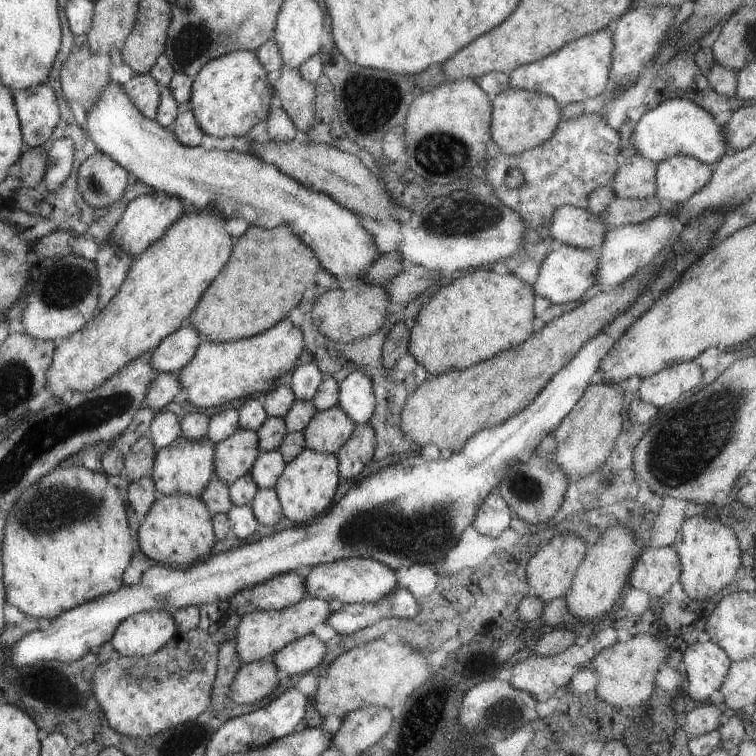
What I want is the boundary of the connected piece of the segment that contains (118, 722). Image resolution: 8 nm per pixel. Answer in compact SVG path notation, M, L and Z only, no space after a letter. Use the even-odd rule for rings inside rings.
M197 627L175 633L149 656L119 656L99 664L91 674L91 692L103 716L119 734L146 738L193 720L209 706L218 645Z

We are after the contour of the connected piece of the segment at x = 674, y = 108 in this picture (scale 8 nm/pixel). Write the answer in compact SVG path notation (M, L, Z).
M671 98L663 101L655 108L642 114L632 126L632 130L629 132L628 139L625 142L629 142L629 146L635 150L634 153L637 156L641 156L645 160L651 160L655 164L672 155L685 155L709 165L717 162L730 150L729 146L725 144L721 126L715 124L712 115L707 110L703 110L701 106L697 106L697 104L683 98Z

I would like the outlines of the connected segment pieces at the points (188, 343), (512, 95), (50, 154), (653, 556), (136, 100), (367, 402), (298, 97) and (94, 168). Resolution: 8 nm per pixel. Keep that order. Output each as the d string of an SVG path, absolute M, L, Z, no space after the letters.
M183 326L168 334L153 350L149 351L147 364L159 372L178 372L188 360L193 358L197 346L201 344L197 330Z
M509 88L494 96L490 102L490 139L506 155L519 155L547 141L558 126L561 107L553 98L521 90Z
M59 137L51 148L47 150L45 161L45 174L42 182L45 190L57 190L71 170L73 162L73 143L71 137Z
M645 547L631 567L627 585L653 596L667 597L667 592L679 580L680 562L671 547Z
M133 73L129 80L121 84L121 90L143 116L153 119L158 104L159 90L157 82L148 73Z
M352 371L338 383L339 408L355 425L367 423L375 406L370 378L361 371Z
M280 68L281 74L272 87L273 94L279 99L280 108L293 122L295 130L307 134L313 124L314 84L305 82L299 70Z
M96 151L77 168L77 190L91 208L107 209L127 188L127 171L103 152Z

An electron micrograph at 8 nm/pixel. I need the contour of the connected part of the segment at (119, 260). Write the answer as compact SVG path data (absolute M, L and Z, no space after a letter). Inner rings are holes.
M143 194L135 200L128 202L125 209L120 211L116 224L101 245L95 258L92 260L97 276L97 308L101 310L110 298L117 292L123 282L123 278L129 270L129 265L134 256L137 256L155 240L161 238L161 234L177 220L182 217L188 209L176 196L163 194Z

